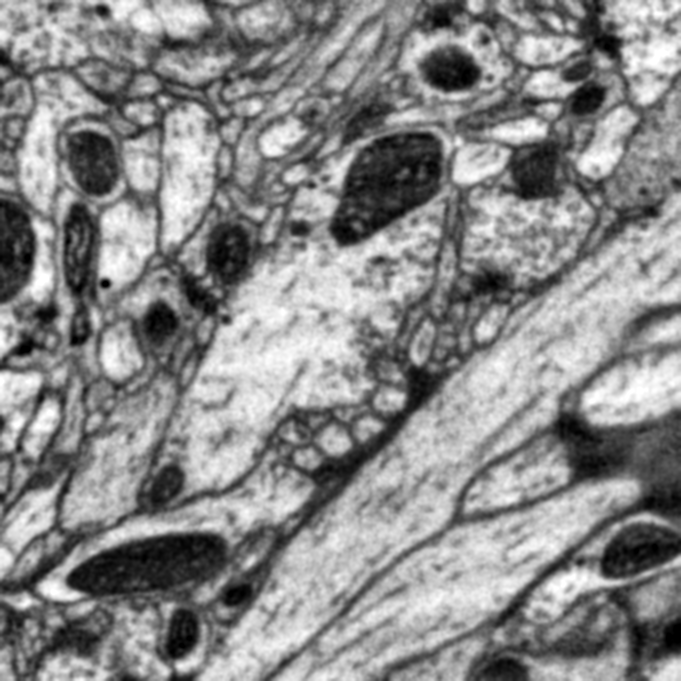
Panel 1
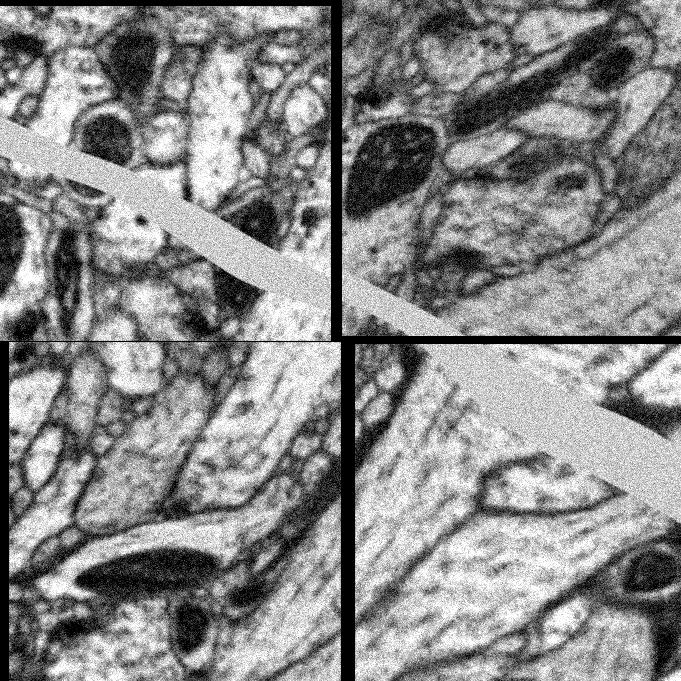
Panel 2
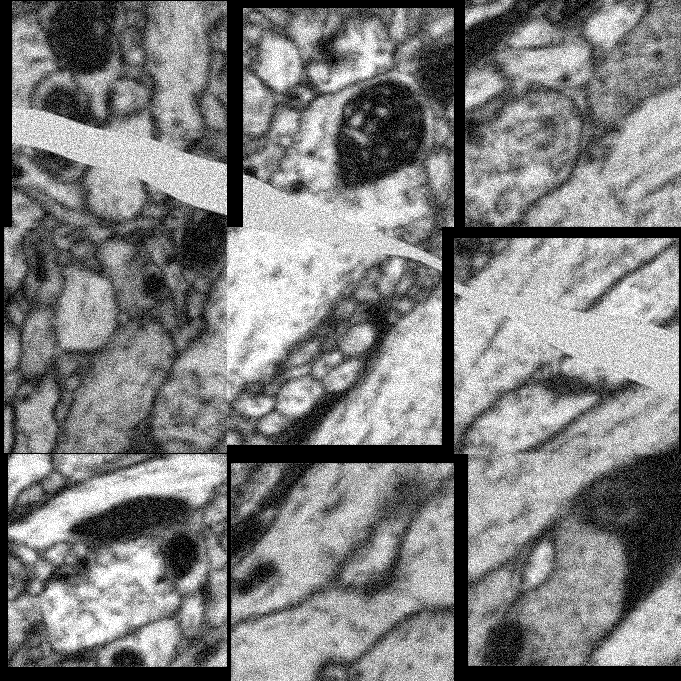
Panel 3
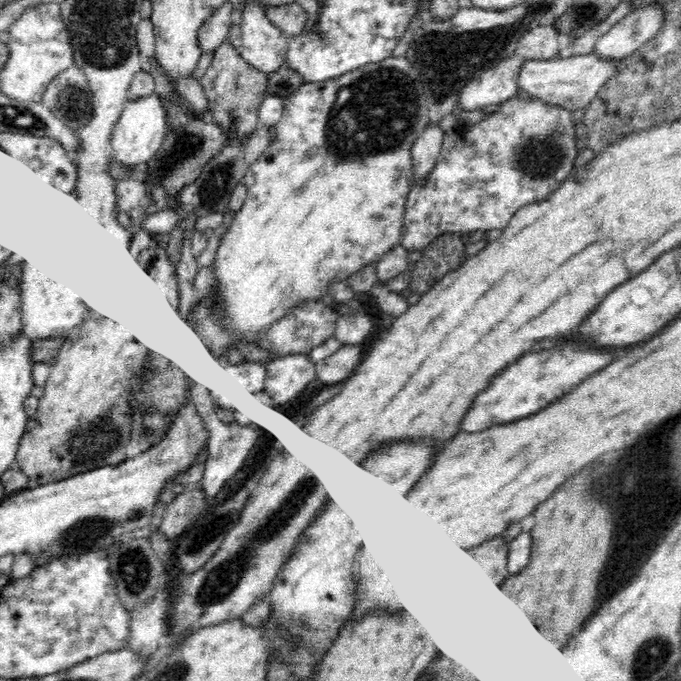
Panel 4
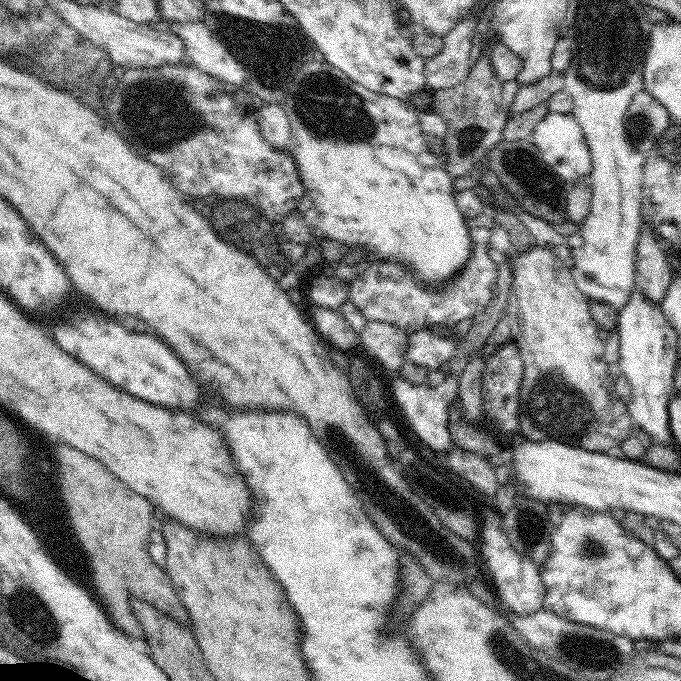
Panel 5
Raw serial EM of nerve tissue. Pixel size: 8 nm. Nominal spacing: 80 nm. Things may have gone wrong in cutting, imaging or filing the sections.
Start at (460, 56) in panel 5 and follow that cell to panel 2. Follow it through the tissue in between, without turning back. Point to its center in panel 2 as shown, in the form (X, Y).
(307, 108)

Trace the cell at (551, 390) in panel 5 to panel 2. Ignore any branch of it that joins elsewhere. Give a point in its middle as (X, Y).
(130, 481)

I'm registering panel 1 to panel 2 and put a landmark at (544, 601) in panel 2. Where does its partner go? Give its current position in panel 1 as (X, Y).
(530, 582)

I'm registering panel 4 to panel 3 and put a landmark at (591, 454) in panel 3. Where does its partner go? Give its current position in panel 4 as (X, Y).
(578, 439)

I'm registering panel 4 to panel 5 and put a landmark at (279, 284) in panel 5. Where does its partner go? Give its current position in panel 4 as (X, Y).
(404, 312)

